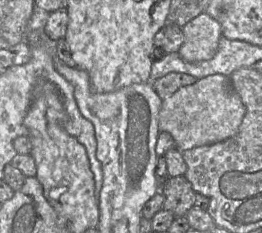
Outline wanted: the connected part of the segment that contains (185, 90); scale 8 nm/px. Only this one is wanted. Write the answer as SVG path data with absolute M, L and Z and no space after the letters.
M213 74L197 79L195 83L181 87L171 96L162 99L158 129L159 132L168 132L173 137L176 148L179 151L185 151L199 146L222 142L234 136L239 130L245 112L246 108L233 88L230 77L222 74Z

